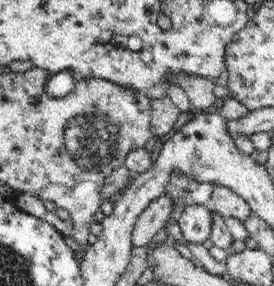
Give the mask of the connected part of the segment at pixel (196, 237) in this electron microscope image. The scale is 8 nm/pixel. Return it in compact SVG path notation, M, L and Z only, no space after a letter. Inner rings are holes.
M189 204L178 217L183 238L190 243L202 244L212 231L212 206Z

